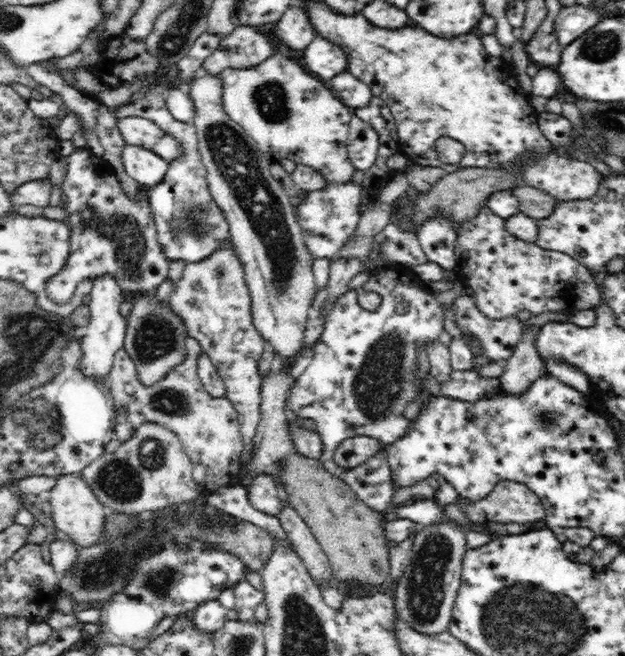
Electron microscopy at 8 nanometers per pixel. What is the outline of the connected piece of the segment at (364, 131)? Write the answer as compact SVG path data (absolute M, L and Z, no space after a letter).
M353 115L349 122L347 134L348 158L358 170L365 171L374 164L378 152L378 137L369 124Z

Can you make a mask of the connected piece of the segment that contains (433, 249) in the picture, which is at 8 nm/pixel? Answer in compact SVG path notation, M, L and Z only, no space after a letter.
M433 219L427 221L418 236L422 253L427 261L435 262L443 272L451 273L455 270L454 248L456 248L456 233L458 225L450 223L448 219Z

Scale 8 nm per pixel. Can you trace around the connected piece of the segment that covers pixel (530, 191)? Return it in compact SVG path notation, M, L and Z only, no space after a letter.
M527 185L514 186L508 192L516 197L520 213L532 219L548 218L558 204L557 199Z

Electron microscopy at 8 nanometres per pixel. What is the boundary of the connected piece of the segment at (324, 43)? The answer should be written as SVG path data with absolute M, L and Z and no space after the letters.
M317 36L303 54L308 70L320 74L320 78L332 78L348 71L348 55L344 49L322 36Z

